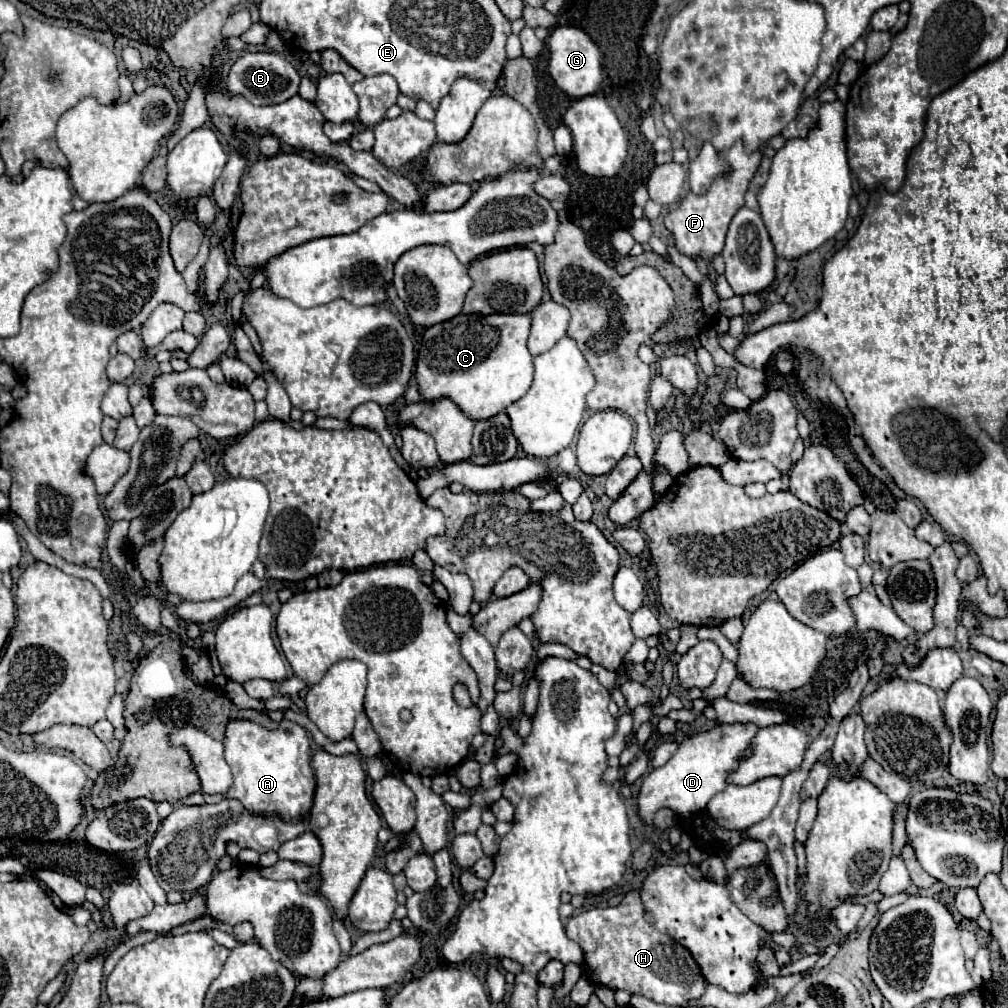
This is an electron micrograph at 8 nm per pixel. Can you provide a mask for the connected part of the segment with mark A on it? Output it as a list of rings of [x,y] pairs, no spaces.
[[[229,720],[225,726],[225,760],[233,772],[233,784],[227,798],[237,798],[253,814],[279,814],[289,822],[297,816],[309,816],[315,778],[311,770],[309,734],[295,722],[281,720],[277,730],[267,730],[251,720]]]

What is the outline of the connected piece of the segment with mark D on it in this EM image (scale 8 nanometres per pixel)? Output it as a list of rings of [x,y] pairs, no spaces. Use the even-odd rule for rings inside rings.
[[[747,722],[747,724],[715,724],[711,730],[687,736],[679,744],[671,760],[665,766],[655,768],[643,780],[637,796],[639,818],[645,824],[651,824],[655,812],[661,808],[669,808],[683,818],[699,814],[707,806],[711,796],[715,796],[727,786],[727,774],[737,768],[739,760],[751,754],[749,742],[755,734],[757,726]]]

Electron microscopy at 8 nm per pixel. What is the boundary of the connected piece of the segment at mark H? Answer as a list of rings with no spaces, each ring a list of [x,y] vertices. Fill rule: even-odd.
[[[629,892],[619,906],[591,908],[571,916],[565,934],[581,946],[585,956],[583,972],[593,984],[601,982],[611,990],[627,990],[671,1006],[685,1006],[689,1000],[701,998],[707,988],[691,954],[681,944],[647,924],[639,892]]]

